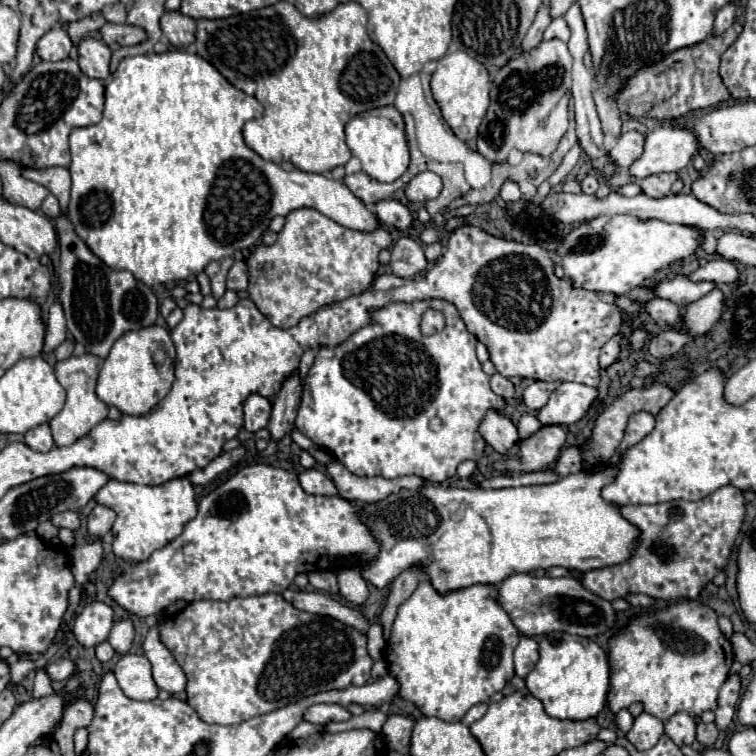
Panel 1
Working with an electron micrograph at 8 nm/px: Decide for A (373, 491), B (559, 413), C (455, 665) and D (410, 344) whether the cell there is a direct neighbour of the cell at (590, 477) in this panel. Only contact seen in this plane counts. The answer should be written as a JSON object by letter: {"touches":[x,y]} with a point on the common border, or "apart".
{"A":{"touches":[392,494]},"B":"apart","C":{"touches":[460,588]},"D":{"touches":[433,483]}}

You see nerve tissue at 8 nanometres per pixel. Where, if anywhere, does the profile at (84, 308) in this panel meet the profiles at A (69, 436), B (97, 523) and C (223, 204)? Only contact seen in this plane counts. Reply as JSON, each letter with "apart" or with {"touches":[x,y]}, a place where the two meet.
{"A":{"touches":[94,355]},"B":"apart","C":{"touches":[101,259]}}

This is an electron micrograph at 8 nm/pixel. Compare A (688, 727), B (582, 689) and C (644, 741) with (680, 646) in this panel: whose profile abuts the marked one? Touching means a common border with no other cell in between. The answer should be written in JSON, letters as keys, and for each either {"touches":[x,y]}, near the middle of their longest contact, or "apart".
{"A":{"touches":[684,713]},"B":{"touches":[609,678]},"C":{"touches":[654,715]}}

